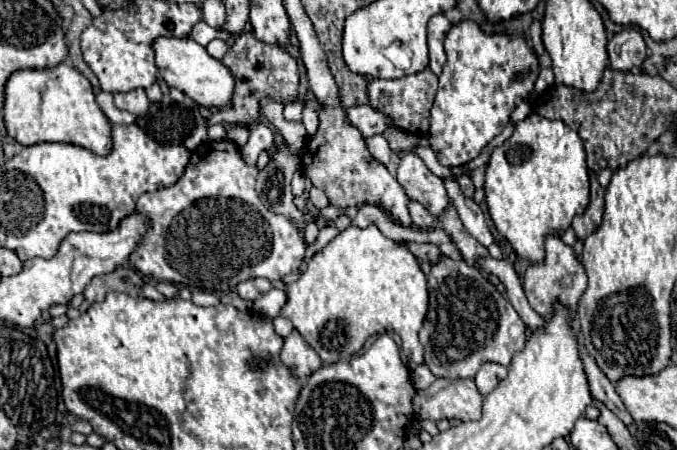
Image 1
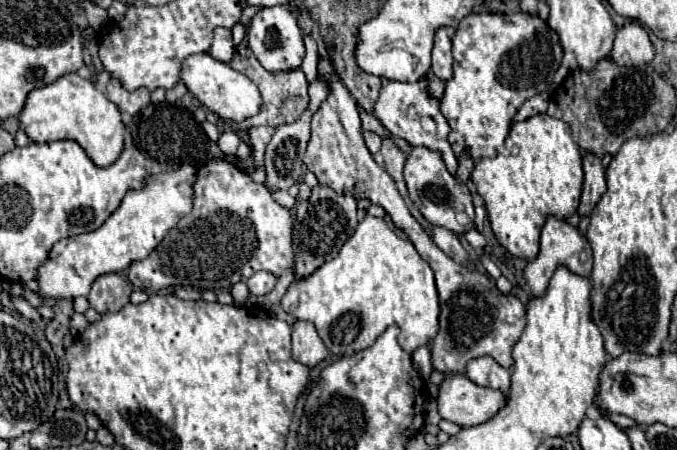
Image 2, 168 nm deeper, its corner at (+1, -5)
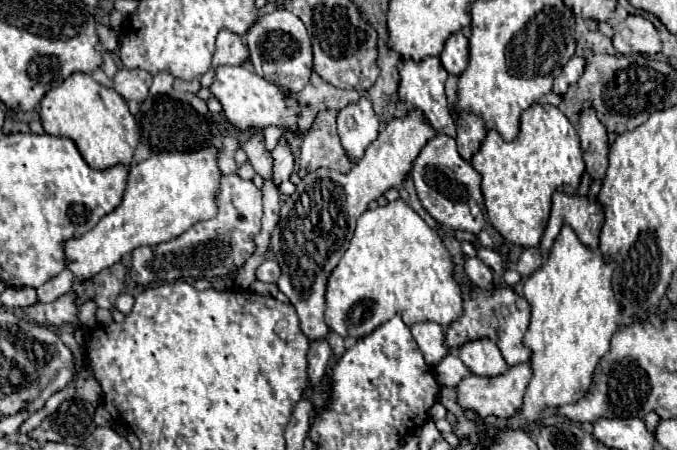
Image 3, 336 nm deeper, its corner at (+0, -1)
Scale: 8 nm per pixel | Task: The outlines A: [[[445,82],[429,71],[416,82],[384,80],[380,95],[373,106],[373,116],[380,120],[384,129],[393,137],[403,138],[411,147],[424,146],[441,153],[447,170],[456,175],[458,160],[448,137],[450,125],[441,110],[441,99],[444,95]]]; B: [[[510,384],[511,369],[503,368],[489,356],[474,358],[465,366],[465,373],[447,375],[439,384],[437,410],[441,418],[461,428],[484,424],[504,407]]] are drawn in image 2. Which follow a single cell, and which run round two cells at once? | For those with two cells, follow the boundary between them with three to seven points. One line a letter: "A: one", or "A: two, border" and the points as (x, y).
A: two, border (426, 75), (428, 91), (440, 99)
B: two, border (464, 375), (467, 375), (479, 385), (506, 391)

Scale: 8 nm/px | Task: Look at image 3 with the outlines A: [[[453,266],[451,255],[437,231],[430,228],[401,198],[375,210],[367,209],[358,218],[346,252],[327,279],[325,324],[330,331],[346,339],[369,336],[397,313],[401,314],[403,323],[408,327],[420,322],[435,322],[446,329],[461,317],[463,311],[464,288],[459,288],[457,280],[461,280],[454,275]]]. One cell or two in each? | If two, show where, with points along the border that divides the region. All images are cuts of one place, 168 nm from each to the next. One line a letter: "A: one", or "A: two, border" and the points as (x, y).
A: one

